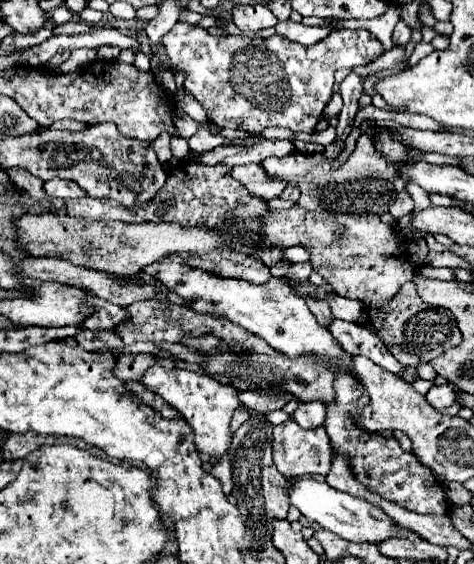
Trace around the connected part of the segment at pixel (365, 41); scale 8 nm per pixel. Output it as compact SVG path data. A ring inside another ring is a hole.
M179 21L169 33L163 35L161 43L167 49L171 67L185 73L183 89L203 105L209 119L219 127L243 127L249 133L261 133L267 127L287 127L291 131L311 133L327 101L331 99L331 91L335 85L333 73L339 69L367 65L385 53L381 41L367 29L333 29L325 39L305 47L277 33L267 39L241 35L211 35L207 29Z

